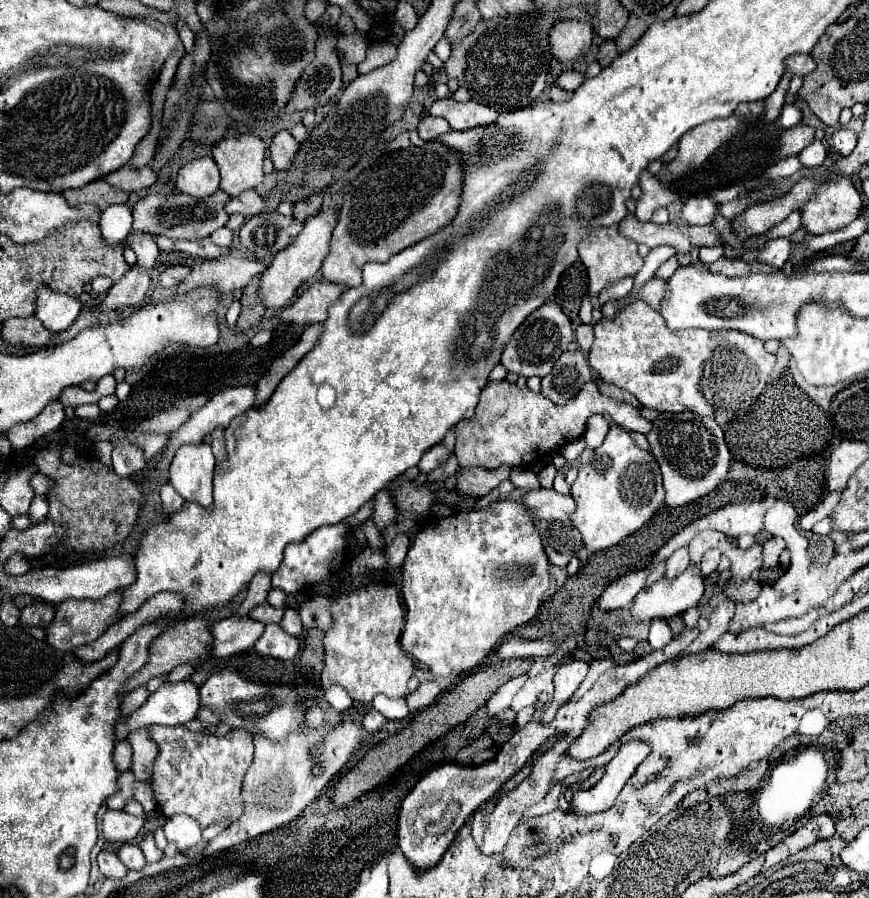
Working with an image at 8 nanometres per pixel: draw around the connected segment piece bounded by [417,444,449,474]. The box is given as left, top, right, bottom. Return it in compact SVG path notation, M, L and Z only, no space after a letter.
M433 446L433 448L429 448L423 456L421 456L421 462L417 464L417 468L419 468L419 472L423 472L423 474L429 474L431 470L435 470L443 460L447 460L449 458L449 450L445 448L445 446Z

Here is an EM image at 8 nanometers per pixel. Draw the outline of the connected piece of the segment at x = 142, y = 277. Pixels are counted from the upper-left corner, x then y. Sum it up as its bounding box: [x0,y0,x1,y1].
[99,264,151,310]

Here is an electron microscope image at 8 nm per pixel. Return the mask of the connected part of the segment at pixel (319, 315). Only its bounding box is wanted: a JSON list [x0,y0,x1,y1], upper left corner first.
[281,282,345,324]

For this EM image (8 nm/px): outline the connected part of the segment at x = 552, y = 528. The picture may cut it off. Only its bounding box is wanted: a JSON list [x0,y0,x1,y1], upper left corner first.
[523,488,583,566]

